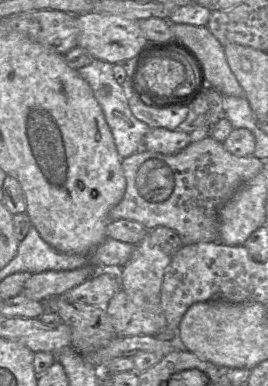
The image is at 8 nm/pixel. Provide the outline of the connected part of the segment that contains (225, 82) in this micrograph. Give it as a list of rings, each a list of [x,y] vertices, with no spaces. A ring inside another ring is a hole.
[[[168,23],[174,37],[190,47],[201,60],[211,88],[222,95],[245,98],[243,88],[228,65],[224,47],[207,26]]]

